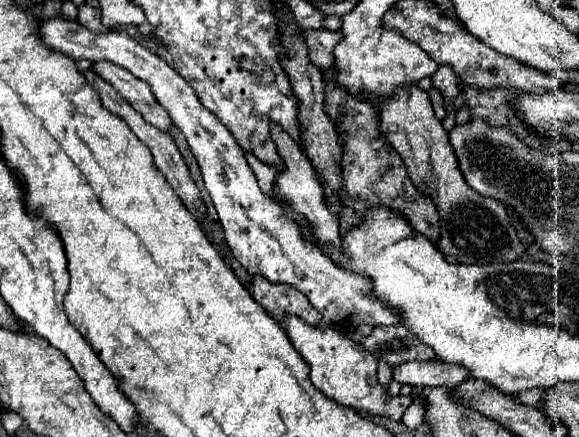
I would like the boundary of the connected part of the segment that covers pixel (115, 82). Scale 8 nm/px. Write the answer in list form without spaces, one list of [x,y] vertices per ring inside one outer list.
[[[100,60],[100,62],[92,62],[92,70],[104,78],[108,84],[112,84],[116,88],[116,92],[136,110],[144,116],[146,122],[150,122],[156,128],[170,128],[172,120],[168,120],[168,112],[164,112],[164,108],[160,108],[160,104],[156,104],[156,98],[152,96],[148,84],[144,84],[142,80],[138,80],[136,76],[132,76],[126,68],[112,64],[108,60]]]

